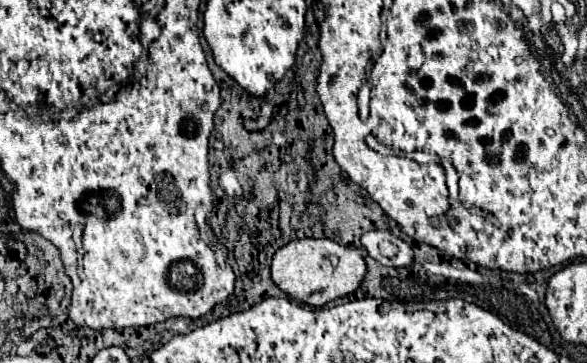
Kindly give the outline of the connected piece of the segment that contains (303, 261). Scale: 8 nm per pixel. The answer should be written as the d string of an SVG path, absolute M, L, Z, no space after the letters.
M294 239L280 247L272 257L272 281L292 299L322 307L328 301L344 297L358 289L366 275L366 263L362 251L356 247L340 245L332 239Z

